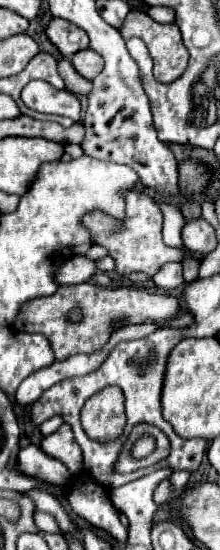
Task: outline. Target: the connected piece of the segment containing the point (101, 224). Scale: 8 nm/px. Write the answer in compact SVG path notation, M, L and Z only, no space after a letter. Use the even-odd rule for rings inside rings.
M130 188L130 192L122 192L122 196L126 196L124 220L106 216L106 212L102 212L102 210L92 210L82 220L92 236L92 242L98 246L104 246L108 250L108 254L114 258L114 262L116 262L114 270L118 274L146 272L148 276L154 276L166 262L182 262L186 256L192 256L196 260L204 258L202 254L194 254L194 252L182 250L182 248L170 248L162 242L162 212L148 194L144 194L136 188Z

